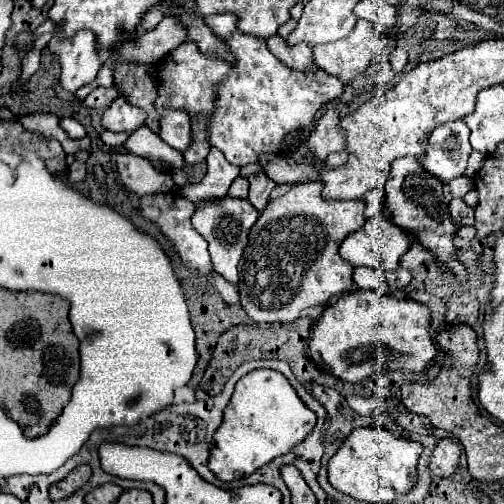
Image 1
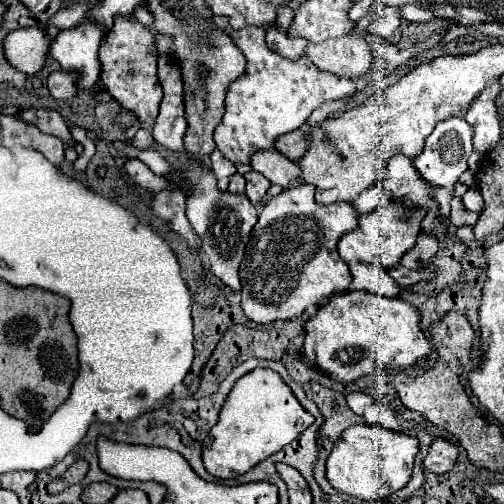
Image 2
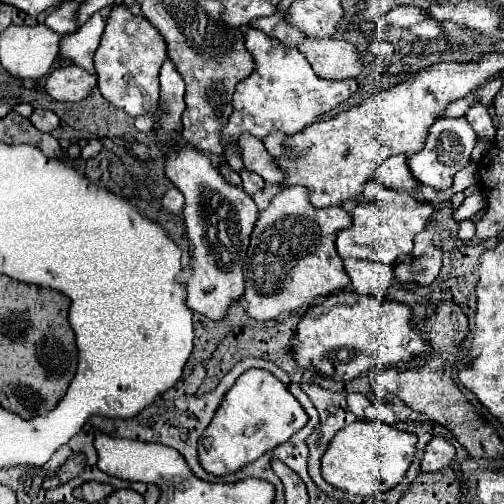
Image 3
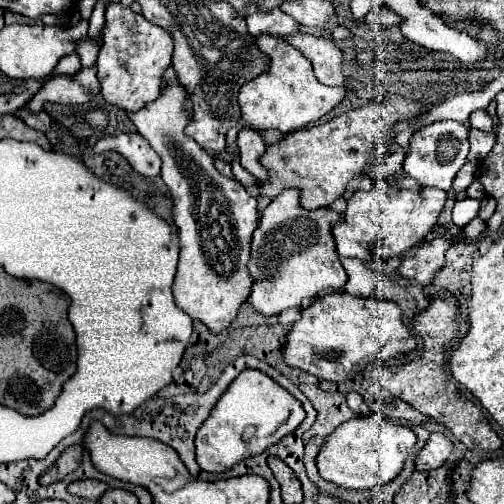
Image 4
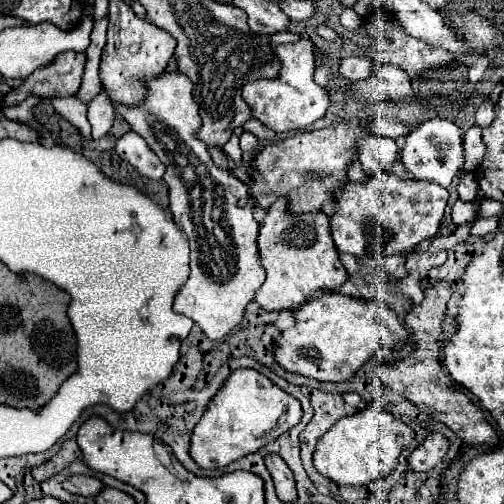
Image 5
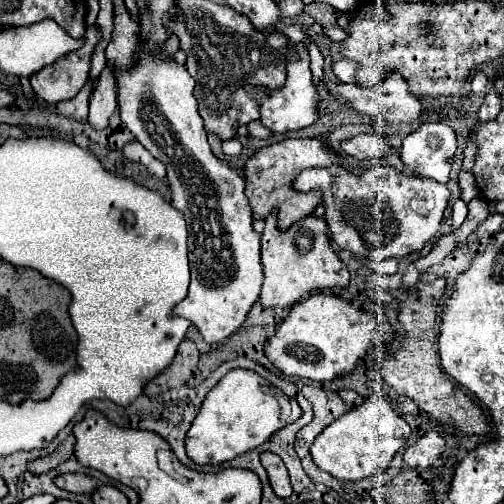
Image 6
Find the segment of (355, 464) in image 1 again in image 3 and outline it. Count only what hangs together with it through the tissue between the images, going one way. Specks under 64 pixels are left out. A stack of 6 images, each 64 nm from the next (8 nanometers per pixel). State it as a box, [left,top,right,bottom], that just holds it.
[322,420,416,496]

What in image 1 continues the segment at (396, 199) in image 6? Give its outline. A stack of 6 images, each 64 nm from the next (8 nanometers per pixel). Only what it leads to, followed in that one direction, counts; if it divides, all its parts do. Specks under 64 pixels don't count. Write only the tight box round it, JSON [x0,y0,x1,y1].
[340,212,412,270]

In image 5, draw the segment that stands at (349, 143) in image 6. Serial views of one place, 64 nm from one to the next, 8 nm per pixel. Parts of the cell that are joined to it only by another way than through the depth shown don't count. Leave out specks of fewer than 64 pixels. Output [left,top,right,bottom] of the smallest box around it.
[358,134,398,174]

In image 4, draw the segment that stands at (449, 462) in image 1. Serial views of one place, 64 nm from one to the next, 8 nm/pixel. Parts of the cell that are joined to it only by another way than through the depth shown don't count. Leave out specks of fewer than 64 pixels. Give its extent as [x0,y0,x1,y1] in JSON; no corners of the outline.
[414,432,452,470]

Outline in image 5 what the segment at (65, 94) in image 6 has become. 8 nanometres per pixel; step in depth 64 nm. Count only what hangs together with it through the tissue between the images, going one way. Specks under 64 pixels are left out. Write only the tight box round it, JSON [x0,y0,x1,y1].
[2,52,86,106]

